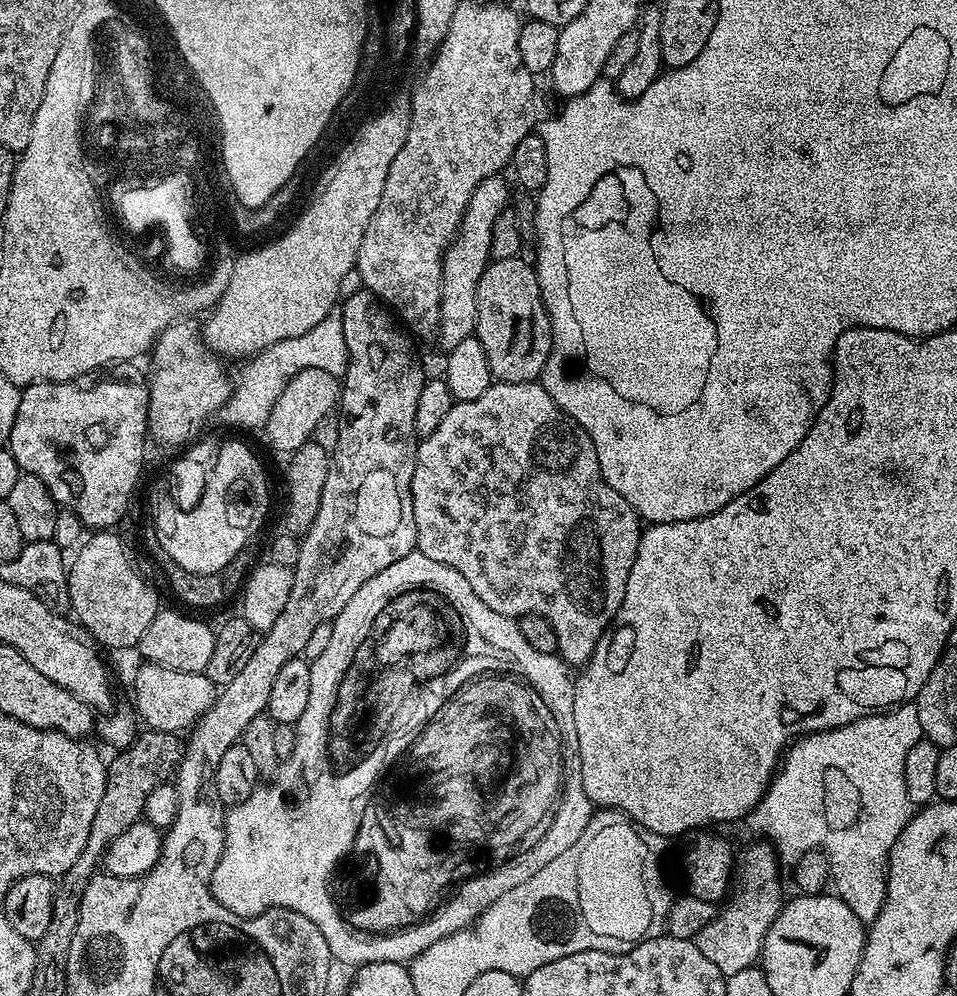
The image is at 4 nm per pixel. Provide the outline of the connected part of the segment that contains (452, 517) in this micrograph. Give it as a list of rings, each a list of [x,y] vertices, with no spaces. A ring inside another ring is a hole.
[[[494,382],[482,394],[482,398],[474,398],[470,402],[461,400],[453,403],[450,414],[434,430],[434,434],[423,437],[419,441],[414,462],[414,478],[412,479],[412,501],[414,502],[414,526],[416,527],[416,548],[426,558],[434,558],[434,562],[442,562],[442,566],[450,566],[470,582],[474,594],[490,606],[490,610],[498,610],[498,614],[506,614],[519,618],[526,614],[538,614],[554,626],[554,634],[558,634],[559,657],[569,666],[583,666],[594,654],[598,642],[605,632],[612,627],[622,602],[626,598],[626,582],[630,582],[630,566],[634,566],[634,558],[638,554],[638,542],[642,531],[642,521],[635,510],[602,478],[598,466],[598,454],[594,450],[594,442],[575,424],[567,414],[559,408],[546,394],[543,383],[502,384]]]

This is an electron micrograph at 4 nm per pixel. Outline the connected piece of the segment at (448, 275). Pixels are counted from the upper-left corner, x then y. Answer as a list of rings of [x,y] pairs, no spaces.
[[[503,175],[491,176],[482,182],[470,194],[470,202],[464,211],[460,223],[460,231],[452,245],[444,251],[442,262],[442,278],[440,279],[440,336],[441,349],[447,350],[458,346],[467,336],[476,331],[478,318],[478,280],[486,271],[490,263],[490,242],[494,238],[494,226],[498,218],[509,207],[510,187],[504,181]]]

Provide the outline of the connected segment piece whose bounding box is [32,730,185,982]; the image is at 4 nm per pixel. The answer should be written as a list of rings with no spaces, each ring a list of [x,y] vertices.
[[[144,730],[137,735],[133,744],[117,751],[116,756],[107,765],[108,777],[106,790],[102,790],[102,802],[98,802],[98,810],[94,814],[94,822],[90,822],[90,834],[86,838],[86,846],[82,846],[82,854],[70,870],[59,877],[56,897],[54,898],[54,918],[46,934],[35,941],[36,973],[32,980],[44,980],[48,974],[66,974],[66,962],[70,954],[70,942],[74,942],[74,930],[78,930],[78,914],[82,910],[82,894],[89,880],[97,875],[101,867],[104,851],[122,834],[122,830],[130,830],[130,826],[141,823],[144,807],[150,794],[160,784],[165,783],[177,771],[180,759],[184,756],[185,745],[180,744],[181,737],[175,732],[153,732]]]

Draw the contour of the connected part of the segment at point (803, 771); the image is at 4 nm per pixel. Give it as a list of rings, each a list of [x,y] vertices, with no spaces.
[[[909,702],[891,710],[885,710],[875,716],[867,716],[861,720],[855,720],[841,728],[828,728],[824,732],[809,732],[807,736],[793,739],[790,747],[783,753],[782,763],[779,765],[776,775],[771,777],[768,791],[760,799],[760,805],[752,809],[746,820],[746,824],[749,824],[760,835],[757,837],[763,838],[776,849],[777,857],[785,865],[791,866],[795,864],[799,856],[815,848],[825,852],[828,855],[829,862],[832,863],[832,884],[834,885],[835,895],[847,902],[850,910],[854,910],[856,917],[866,926],[871,926],[884,908],[884,899],[888,889],[888,855],[894,846],[894,842],[898,842],[898,834],[902,834],[902,830],[914,815],[914,805],[912,805],[910,798],[906,794],[904,771],[906,770],[906,754],[910,754],[910,749],[914,746],[914,742],[921,740],[923,734],[922,722],[918,722],[916,705]]]

